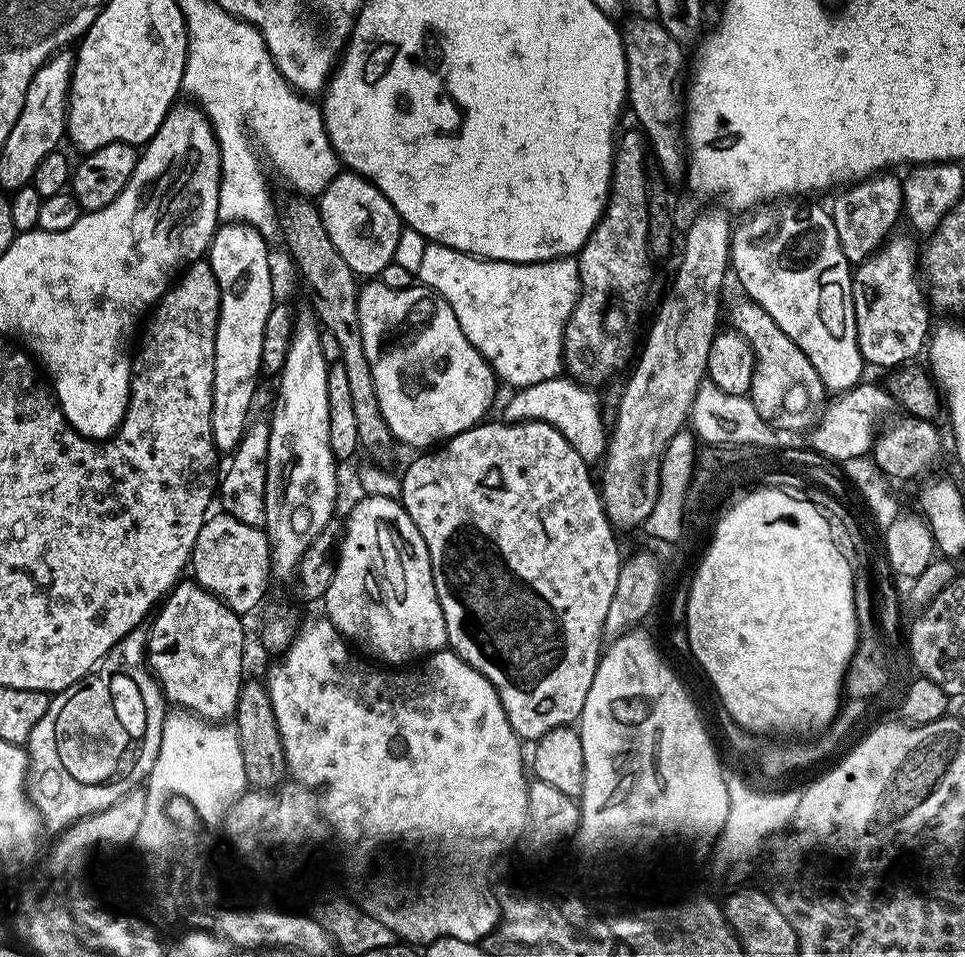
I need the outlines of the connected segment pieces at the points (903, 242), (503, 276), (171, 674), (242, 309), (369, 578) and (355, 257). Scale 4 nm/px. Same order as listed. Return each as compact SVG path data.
M892 234L872 256L855 265L852 273L854 318L858 350L862 350L865 365L896 370L915 361L912 359L925 351L930 339L930 304L918 275L917 256L918 244L916 248L910 237Z
M428 242L418 273L425 289L431 290L458 318L462 334L486 358L497 381L509 384L512 390L534 386L535 383L559 377L564 367L564 327L580 296L580 262L571 256L559 260L543 260L533 264L515 264L505 260L482 260L467 256L453 248Z
M192 578L177 583L155 616L152 628L147 629L146 663L164 691L165 701L204 720L224 722L235 717L238 690L245 675L242 616Z
M221 223L212 235L212 244L206 253L220 291L220 313L214 338L212 440L225 454L235 452L244 437L244 429L250 423L248 411L256 396L256 375L262 372L262 334L274 303L268 244L260 231L249 224Z
M383 495L361 499L343 525L338 562L334 564L322 599L325 617L345 639L365 642L384 661L394 662L396 666L403 665L402 662L411 663L410 660L420 654L443 651L448 643L445 615L434 588L433 568L425 539L399 499Z
M341 170L324 187L318 197L322 226L334 242L334 250L342 254L346 266L360 278L376 278L388 264L393 263L395 247L402 229L400 215L390 202L365 178L351 170Z

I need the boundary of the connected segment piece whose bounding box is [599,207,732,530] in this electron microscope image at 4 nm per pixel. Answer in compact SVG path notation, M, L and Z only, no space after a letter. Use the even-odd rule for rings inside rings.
M723 207L720 208L704 211L689 226L672 288L664 300L665 303L658 310L641 354L639 351L637 355L636 363L631 369L633 372L630 380L626 380L623 385L624 392L617 411L617 420L612 425L602 460L604 468L599 485L604 513L616 530L641 527L657 504L662 449L687 423L693 398L696 397L696 392L707 375L710 346L720 326L718 325L718 314L720 312L721 315L722 312L720 292L726 274L728 275L731 257L732 221L730 222L727 216L729 213Z

